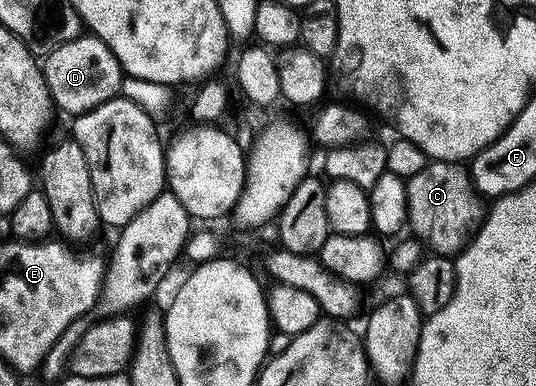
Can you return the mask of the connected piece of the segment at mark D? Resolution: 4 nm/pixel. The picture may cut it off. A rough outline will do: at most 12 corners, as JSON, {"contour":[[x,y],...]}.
{"contour":[[80,35],[42,58],[54,108],[88,113],[120,96],[113,51]]}

